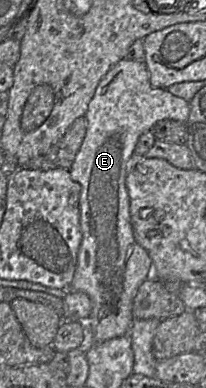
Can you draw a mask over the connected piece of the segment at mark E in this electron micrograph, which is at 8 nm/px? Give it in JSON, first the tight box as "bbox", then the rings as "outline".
{"bbox":[69,59,190,349],"outline":[[[122,59],[117,62],[100,80],[95,93],[88,104],[88,109],[84,115],[87,121],[86,134],[83,142],[75,156],[75,159],[69,168],[69,173],[73,181],[81,186],[80,194],[80,227],[82,232],[82,240],[78,251],[77,265],[74,277],[69,288],[69,291],[83,292],[87,294],[92,303],[92,309],[89,316],[84,320],[78,320],[82,323],[85,334],[84,349],[90,348],[93,345],[105,342],[107,340],[121,337],[128,334],[128,331],[133,322],[132,305],[133,300],[139,286],[148,278],[152,276],[152,260],[147,251],[142,248],[134,238],[134,232],[131,224],[130,217],[130,199],[126,187],[127,165],[130,158],[135,153],[135,147],[139,137],[151,130],[155,123],[163,119],[177,120],[186,122],[190,114],[190,103],[180,97],[171,94],[167,89],[155,88],[151,85],[149,79],[149,72],[144,61],[133,61],[129,59]]]}

